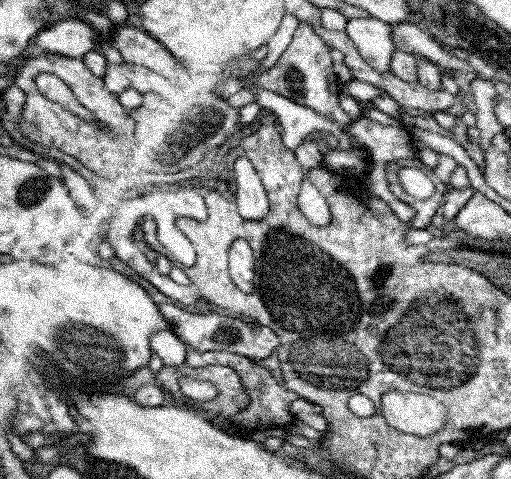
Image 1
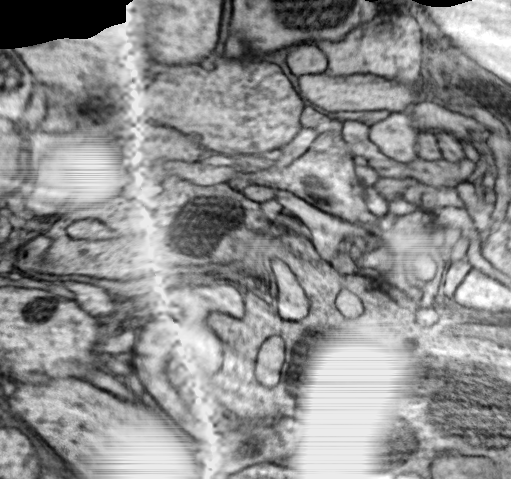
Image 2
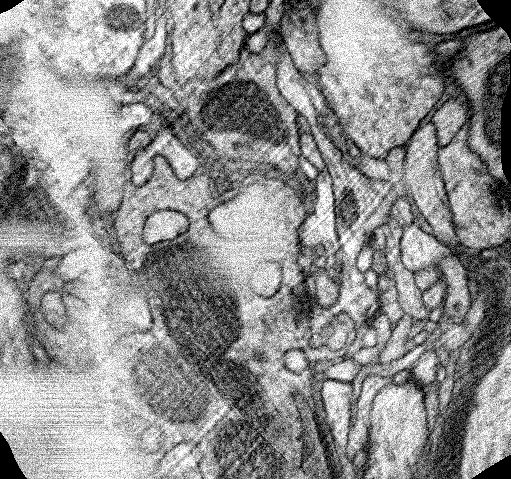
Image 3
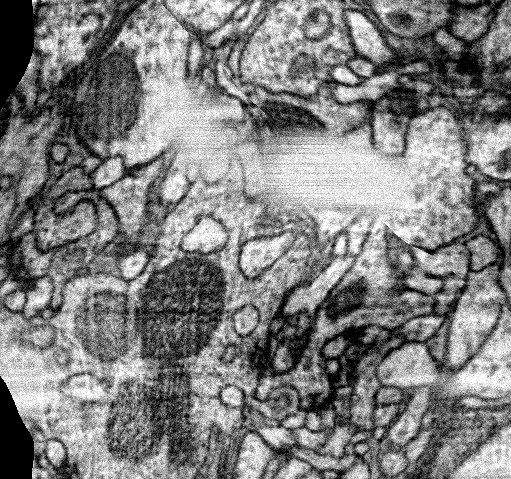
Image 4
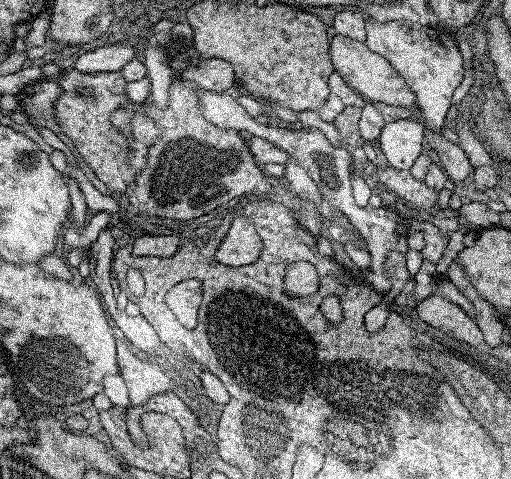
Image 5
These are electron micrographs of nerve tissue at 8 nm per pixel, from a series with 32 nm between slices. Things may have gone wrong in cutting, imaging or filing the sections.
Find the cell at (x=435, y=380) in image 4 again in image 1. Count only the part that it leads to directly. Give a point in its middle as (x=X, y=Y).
(x=373, y=40)

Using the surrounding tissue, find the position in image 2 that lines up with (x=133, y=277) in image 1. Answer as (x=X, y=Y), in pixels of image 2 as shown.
(x=164, y=421)

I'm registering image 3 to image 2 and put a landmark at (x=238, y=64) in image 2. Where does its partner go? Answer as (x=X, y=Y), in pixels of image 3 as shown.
(x=434, y=59)

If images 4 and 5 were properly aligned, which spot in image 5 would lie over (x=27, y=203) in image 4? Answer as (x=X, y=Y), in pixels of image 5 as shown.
(x=126, y=470)

